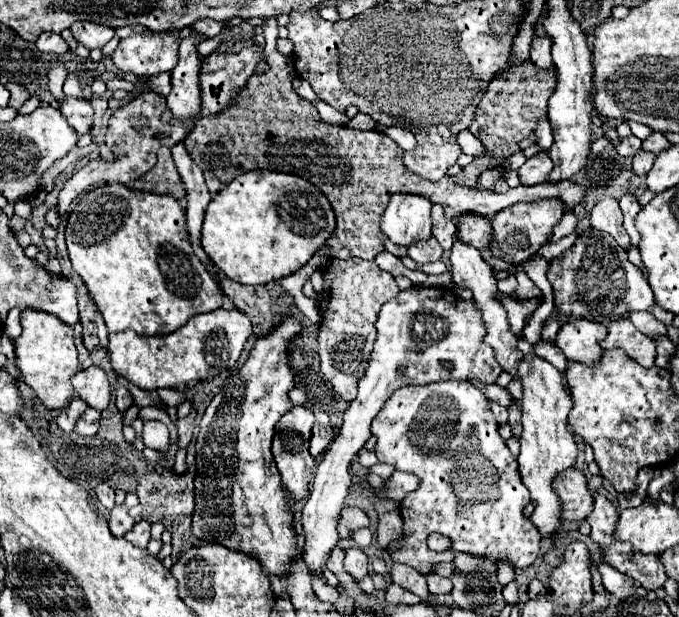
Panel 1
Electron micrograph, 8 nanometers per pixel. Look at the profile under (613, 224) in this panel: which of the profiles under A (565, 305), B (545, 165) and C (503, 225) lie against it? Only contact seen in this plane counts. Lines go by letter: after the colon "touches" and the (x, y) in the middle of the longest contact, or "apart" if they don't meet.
A: touches (611, 236)
B: apart
C: apart

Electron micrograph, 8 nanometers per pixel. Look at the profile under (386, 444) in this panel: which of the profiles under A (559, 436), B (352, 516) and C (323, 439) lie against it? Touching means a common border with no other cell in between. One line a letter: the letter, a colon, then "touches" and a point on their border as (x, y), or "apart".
A: touches (521, 479)
B: apart
C: apart

